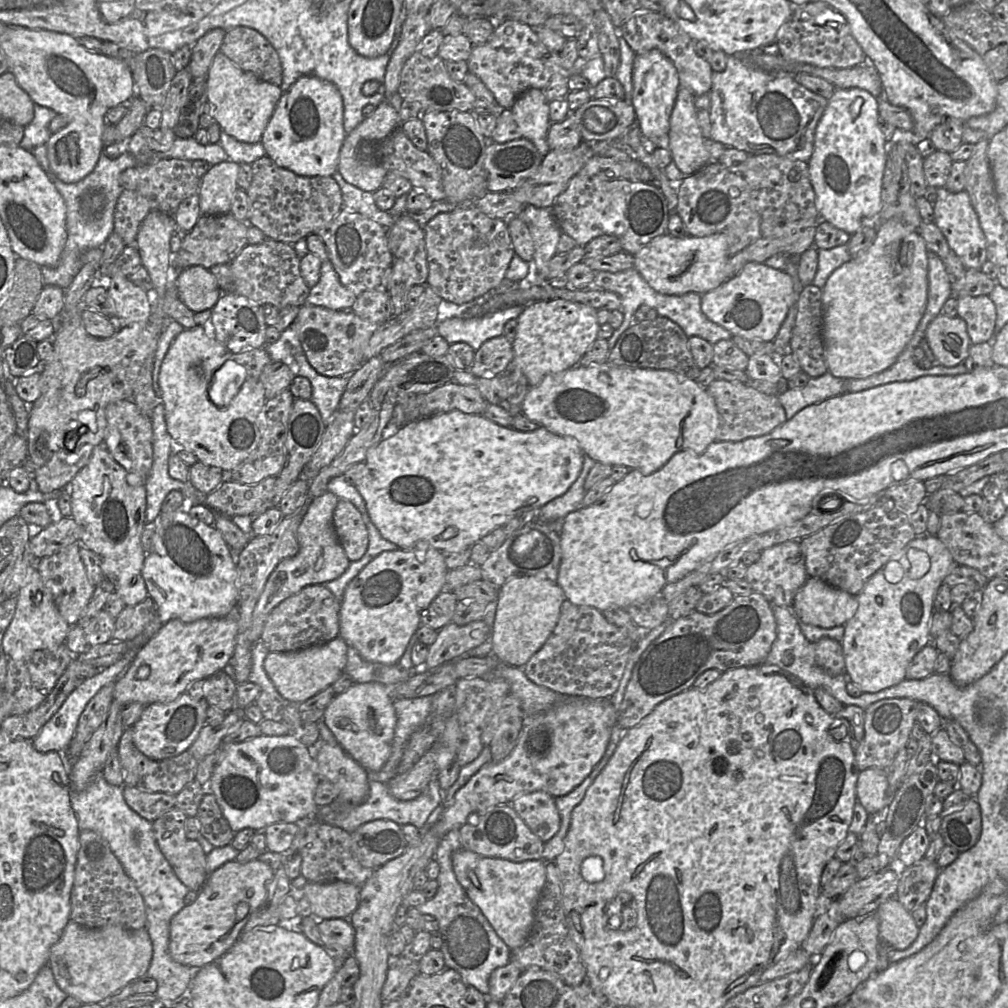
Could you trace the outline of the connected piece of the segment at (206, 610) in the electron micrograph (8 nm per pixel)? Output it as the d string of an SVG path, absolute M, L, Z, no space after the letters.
M184 509L159 515L154 523L157 525L154 545L146 556L142 576L161 622L166 624L179 619L191 623L202 618L224 617L230 613L239 599L237 559L220 531L214 525L192 518Z

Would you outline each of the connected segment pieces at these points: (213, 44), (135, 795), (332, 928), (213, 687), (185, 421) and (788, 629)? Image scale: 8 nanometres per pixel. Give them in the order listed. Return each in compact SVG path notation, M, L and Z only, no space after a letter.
M215 28L201 36L191 49L188 69L194 78L205 78L217 52L220 51L226 31Z
M123 785L123 797L127 805L142 818L153 822L175 807L175 795L146 792L136 787Z
M343 918L319 920L318 928L324 941L324 949L332 958L346 958L353 954L355 930Z
M219 671L206 679L204 698L209 706L229 712L236 707L237 686L225 671Z
M197 324L192 328L185 328L171 343L161 364L158 378L163 397L166 426L172 439L179 443L184 450L193 453L198 461L230 472L246 460L259 445L261 439L259 414L266 401L260 379L255 382L255 379L247 374L238 393L229 404L220 407L214 403L210 397L213 377L229 360L231 353L215 337L208 336L203 325Z
M772 606L772 609L777 625L777 636L764 664L778 666L801 680L805 686L812 690L819 687L824 688L844 706L848 706L848 703L853 702L854 697L850 696L846 691L847 676L830 676L816 665L811 642L803 635L799 625L799 619L791 608Z

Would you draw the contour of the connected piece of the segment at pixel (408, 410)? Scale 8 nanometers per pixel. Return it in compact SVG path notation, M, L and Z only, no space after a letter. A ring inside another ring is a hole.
M450 381L430 392L398 399L386 427L400 428L420 418L452 410L482 415L487 403L476 386L460 385Z

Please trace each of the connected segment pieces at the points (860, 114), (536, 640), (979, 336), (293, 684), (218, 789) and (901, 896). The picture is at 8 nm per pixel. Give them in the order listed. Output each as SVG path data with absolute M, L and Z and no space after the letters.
M836 88L828 99L814 138L814 149L808 162L810 181L815 192L815 206L822 219L852 235L882 208L882 178L886 163L886 140L879 127L878 99L860 88Z
M519 576L505 582L499 588L495 620L491 630L492 656L499 662L523 668L527 661L546 642L559 620L562 603L566 600L557 582L538 576Z
M952 293L951 297L957 298L957 313L958 316L966 322L967 332L971 343L980 344L983 342L989 342L994 335L994 329L996 325L996 307L989 296L957 296L957 294Z
M340 636L335 639L291 652L270 652L264 668L283 698L291 703L303 703L323 691L344 672L347 663L348 644Z
M259 735L240 743L227 743L221 748L221 758L213 769L207 790L212 792L223 816L233 832L251 828L264 830L278 823L302 823L318 810L315 791L321 778L316 773L314 750L303 744L295 735Z
M922 858L912 866L903 868L900 871L895 899L909 912L921 904L925 904L930 897L940 870L936 862L926 858Z

